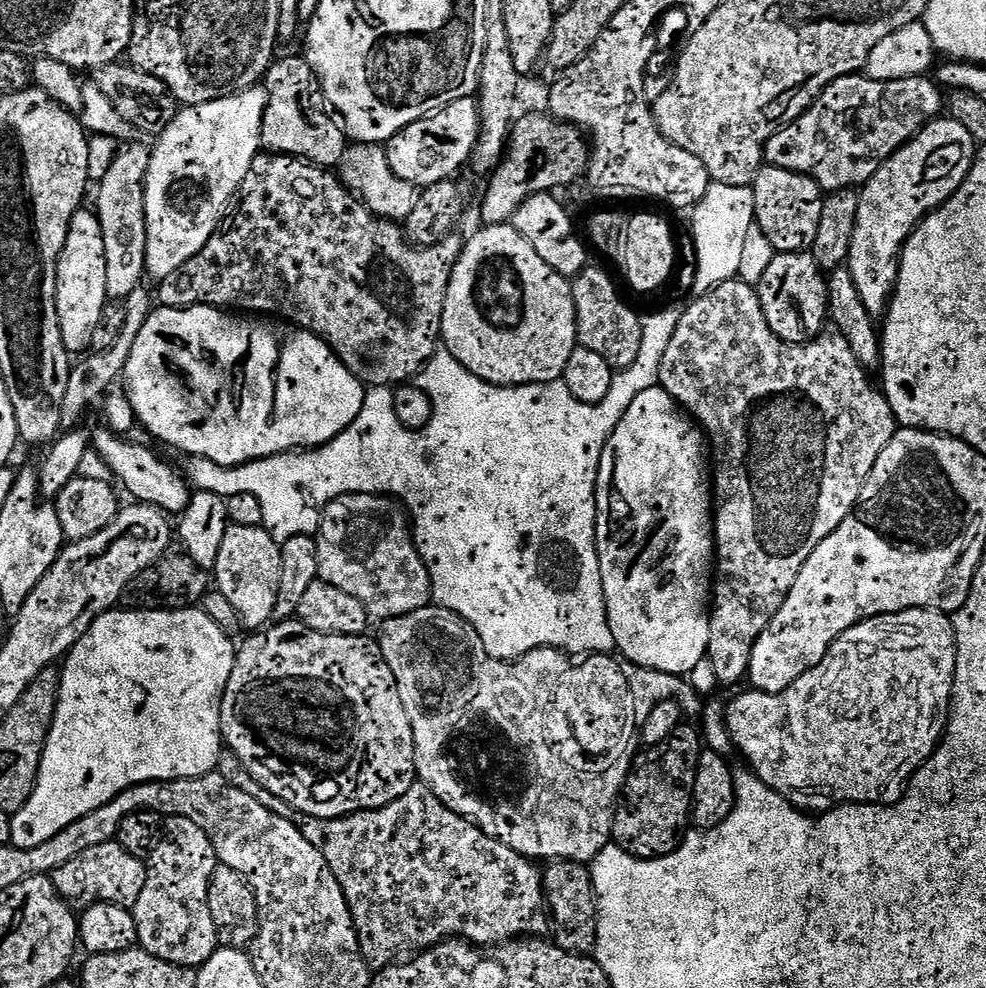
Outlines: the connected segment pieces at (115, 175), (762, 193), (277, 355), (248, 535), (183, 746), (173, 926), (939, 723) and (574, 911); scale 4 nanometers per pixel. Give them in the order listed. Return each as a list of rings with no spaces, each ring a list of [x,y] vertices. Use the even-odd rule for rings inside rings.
[[[130,142],[120,148],[118,156],[105,172],[96,196],[96,217],[100,221],[107,258],[107,299],[114,302],[130,295],[145,277],[147,248],[147,224],[145,218],[145,180],[151,162],[153,145],[144,142]]]
[[[764,166],[756,174],[754,191],[756,193],[755,223],[758,225],[758,232],[761,232],[776,247],[775,251],[777,253],[808,252],[818,234],[818,222],[822,222],[822,206],[824,205],[825,193],[820,185],[802,173]]]
[[[206,304],[179,306],[180,308],[160,308],[149,311],[141,332],[137,334],[126,369],[128,392],[132,395],[132,408],[136,411],[135,419],[148,429],[161,445],[177,447],[181,452],[192,456],[204,456],[210,462],[224,468],[235,468],[237,465],[248,464],[254,460],[266,459],[293,450],[316,449],[330,443],[355,422],[366,399],[365,385],[344,365],[332,351],[325,340],[312,332],[304,331],[300,326],[284,326],[288,328],[267,328],[259,324],[259,319],[245,318],[228,310],[221,310]]]
[[[229,525],[212,574],[216,576],[219,592],[246,627],[254,630],[272,620],[280,590],[282,566],[281,545],[273,540],[265,528]]]
[[[203,607],[170,608],[167,610],[113,610],[104,612],[98,617],[88,632],[68,652],[63,661],[64,673],[58,676],[58,691],[56,693],[56,714],[52,717],[52,729],[48,732],[48,740],[44,743],[44,753],[40,759],[40,769],[36,775],[36,785],[31,798],[16,812],[11,813],[12,829],[10,844],[13,848],[33,848],[42,846],[42,842],[50,842],[54,834],[66,830],[78,818],[98,810],[98,806],[106,806],[118,794],[135,784],[152,784],[156,780],[189,780],[207,776],[221,766],[220,747],[225,747],[226,741],[222,731],[222,709],[225,707],[224,691],[232,680],[232,671],[236,668],[236,648],[232,640],[203,612]]]
[[[170,816],[163,823],[164,837],[161,835],[155,841],[152,854],[146,860],[148,873],[146,882],[142,886],[142,894],[138,894],[136,903],[130,908],[136,927],[136,939],[139,947],[149,952],[151,956],[177,964],[180,968],[195,970],[207,962],[216,953],[218,947],[214,918],[210,918],[210,906],[208,905],[210,878],[218,866],[216,851],[206,830],[190,822],[190,818]]]
[[[912,608],[907,612],[906,616],[907,619],[912,619],[912,625],[910,625],[905,632],[903,626],[900,624],[890,625],[888,633],[886,633],[885,636],[873,646],[873,648],[868,648],[865,652],[852,652],[845,658],[845,660],[836,660],[832,665],[829,663],[827,667],[823,669],[823,672],[825,671],[824,676],[816,676],[820,674],[817,674],[815,671],[805,672],[804,675],[796,679],[794,683],[788,685],[783,692],[758,692],[755,690],[747,690],[748,692],[742,693],[741,696],[734,697],[732,701],[727,701],[726,723],[728,725],[728,734],[732,737],[735,747],[737,749],[741,748],[741,750],[744,751],[745,758],[752,763],[750,768],[754,775],[757,776],[757,778],[766,786],[770,786],[770,790],[774,790],[779,794],[779,796],[786,798],[786,802],[790,802],[793,808],[799,808],[800,811],[805,814],[823,814],[842,804],[851,804],[853,806],[867,806],[870,804],[882,804],[885,806],[895,805],[896,801],[905,795],[906,789],[910,784],[908,779],[910,779],[915,772],[917,775],[917,773],[923,769],[925,762],[936,753],[937,747],[946,731],[946,717],[950,712],[950,701],[952,698],[952,680],[956,676],[956,631],[952,625],[952,616],[947,612],[934,612],[930,608]]]
[[[558,860],[547,867],[542,872],[542,883],[547,911],[552,911],[552,920],[556,923],[554,943],[567,952],[591,953],[596,947],[596,891],[591,871],[570,860]]]

